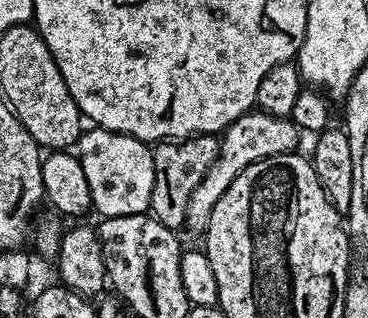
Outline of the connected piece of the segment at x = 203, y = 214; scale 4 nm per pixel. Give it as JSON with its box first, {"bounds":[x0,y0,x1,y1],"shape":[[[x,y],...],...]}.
{"bounds":[185,109,300,236],"shape":[[[251,109],[236,121],[232,121],[232,125],[228,125],[225,131],[221,132],[218,155],[204,173],[200,185],[196,185],[196,189],[192,189],[188,197],[185,230],[188,229],[192,234],[201,236],[206,230],[212,209],[216,209],[216,201],[224,197],[224,189],[228,189],[228,185],[232,185],[232,181],[236,181],[236,177],[240,177],[240,173],[248,169],[248,165],[264,157],[297,152],[298,136],[300,136],[300,130],[291,118],[278,119],[275,115],[267,115],[266,112],[257,109]]]}

